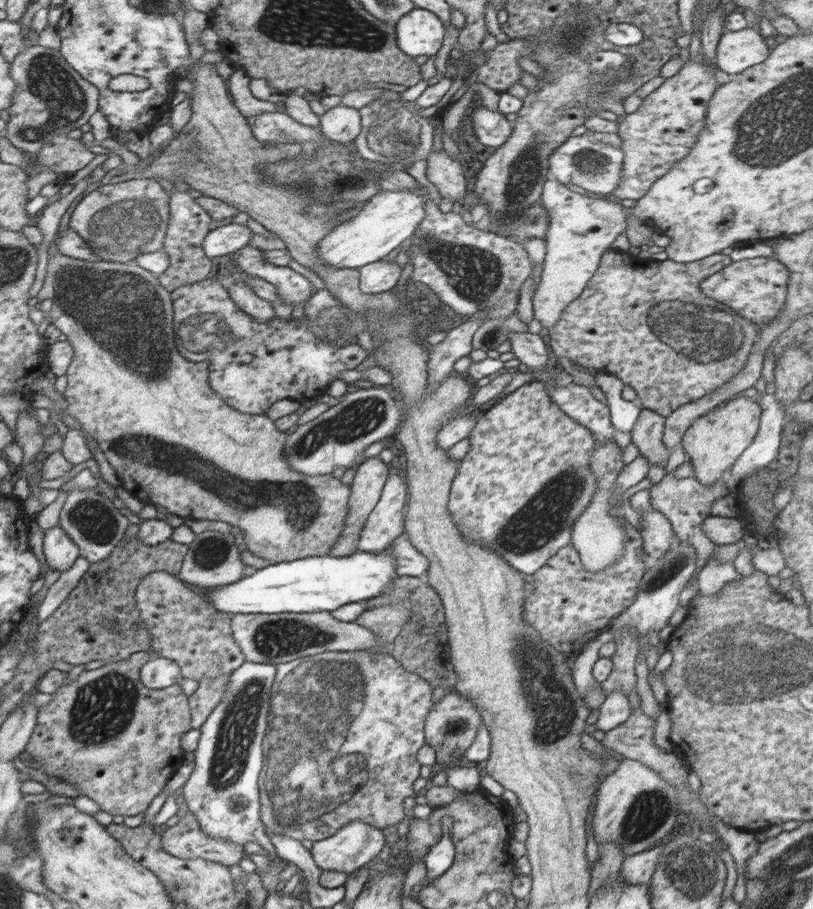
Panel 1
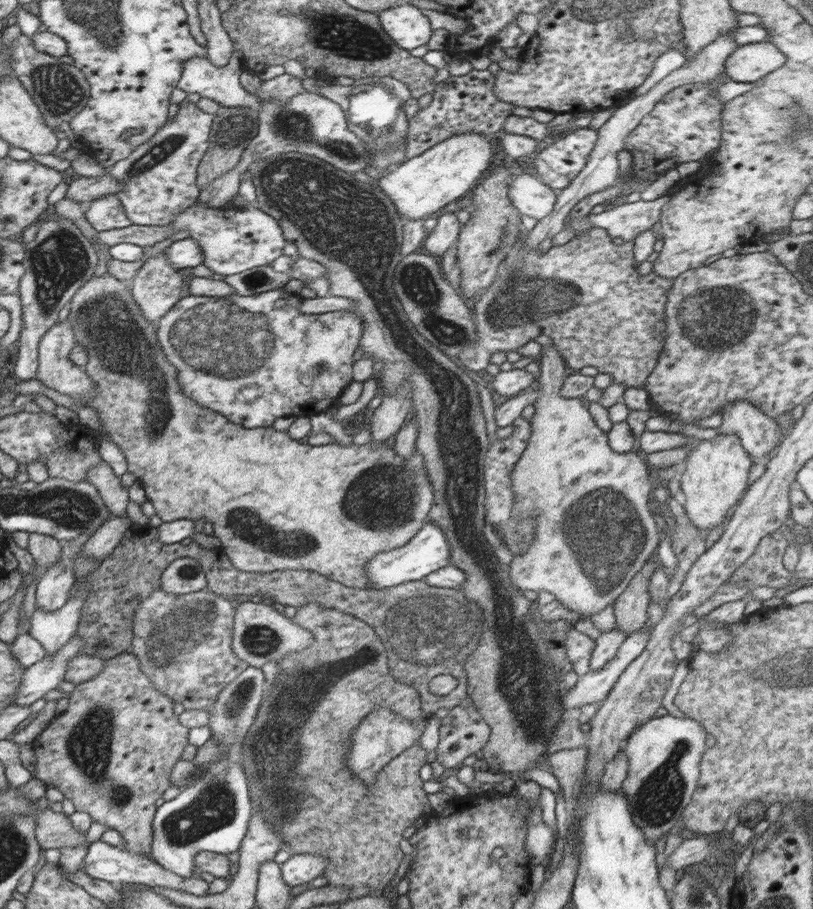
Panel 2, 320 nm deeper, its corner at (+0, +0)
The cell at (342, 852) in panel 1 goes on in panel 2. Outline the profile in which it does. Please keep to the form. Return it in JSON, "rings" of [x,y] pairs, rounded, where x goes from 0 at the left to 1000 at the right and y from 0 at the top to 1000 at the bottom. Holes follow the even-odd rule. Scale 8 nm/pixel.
{"rings":[[[364,939],[344,952],[347,969],[357,975],[369,975],[399,961],[399,955],[406,950],[402,942],[387,939]]]}

